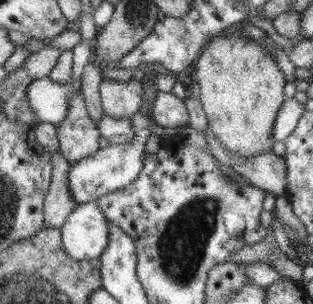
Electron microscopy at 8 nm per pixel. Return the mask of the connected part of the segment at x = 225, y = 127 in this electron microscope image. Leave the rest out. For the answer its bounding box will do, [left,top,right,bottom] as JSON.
[194,32,287,160]

